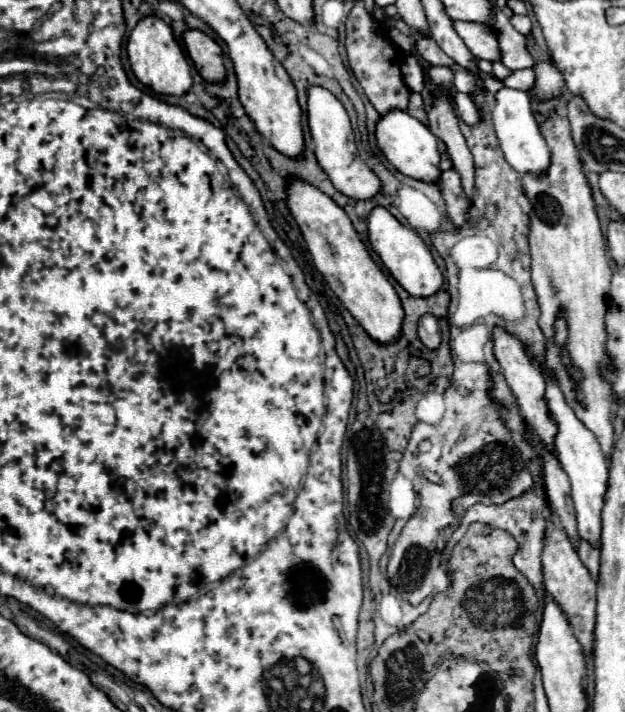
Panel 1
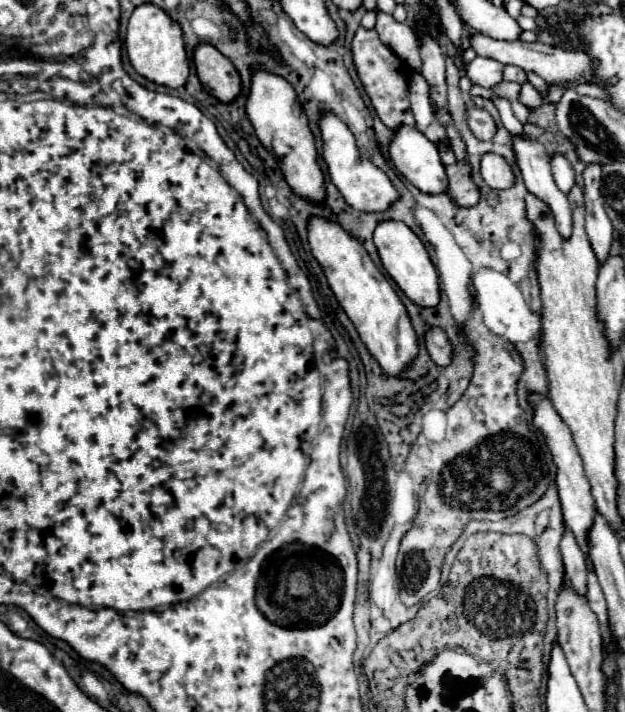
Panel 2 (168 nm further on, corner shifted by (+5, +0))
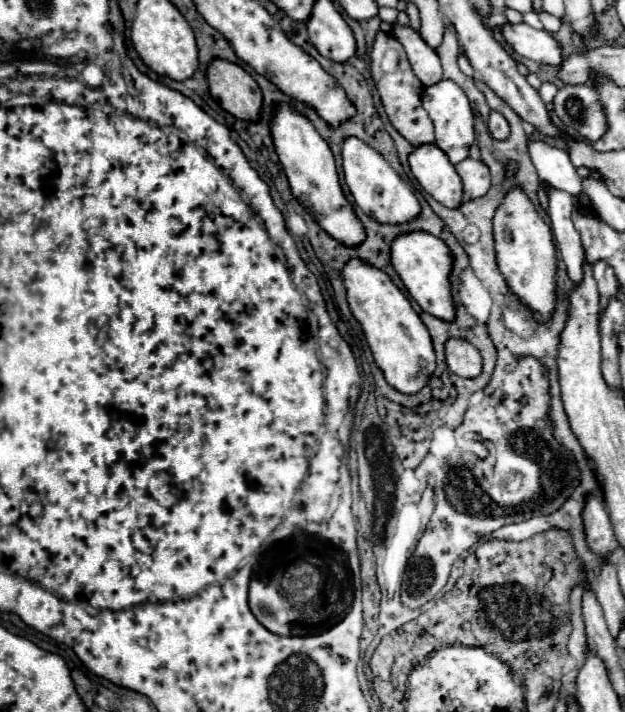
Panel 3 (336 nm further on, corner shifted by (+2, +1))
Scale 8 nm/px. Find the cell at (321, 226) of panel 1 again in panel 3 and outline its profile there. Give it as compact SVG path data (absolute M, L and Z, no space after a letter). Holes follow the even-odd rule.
M352 258L342 270L348 290L348 304L354 318L360 322L364 336L374 354L374 362L384 372L386 382L402 394L418 394L430 380L436 368L436 354L428 328L414 312L410 300L388 278L386 272Z

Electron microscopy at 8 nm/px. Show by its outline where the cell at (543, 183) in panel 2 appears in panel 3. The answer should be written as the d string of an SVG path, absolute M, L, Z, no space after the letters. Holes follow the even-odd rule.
M556 188L550 190L548 214L550 214L550 222L552 222L552 232L554 232L554 238L558 242L568 276L570 276L572 284L578 286L582 282L582 276L584 276L582 266L586 264L586 252L582 248L580 236L578 236L574 222L572 222L574 210L576 210L576 206L574 206L574 200L568 192L562 192Z

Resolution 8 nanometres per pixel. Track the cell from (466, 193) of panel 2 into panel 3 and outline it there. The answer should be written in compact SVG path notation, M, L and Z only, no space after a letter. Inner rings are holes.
M466 158L466 160L456 164L456 172L462 178L466 200L480 198L488 192L488 188L490 188L490 170L486 168L486 164L482 164L482 160Z

